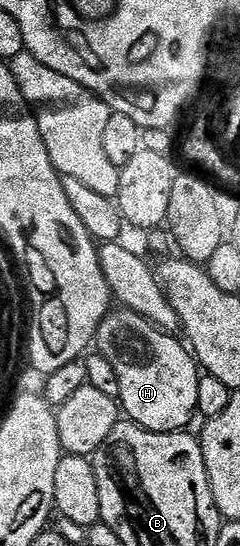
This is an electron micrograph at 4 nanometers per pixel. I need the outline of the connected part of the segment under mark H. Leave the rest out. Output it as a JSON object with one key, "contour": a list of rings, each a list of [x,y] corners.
{"contour":[[[118,307],[110,310],[101,325],[97,327],[95,337],[96,351],[115,370],[119,378],[119,408],[133,423],[147,430],[156,432],[180,432],[190,427],[193,416],[198,415],[199,382],[203,372],[197,363],[197,357],[184,343],[177,341],[178,337],[172,332],[166,332],[158,324],[151,323],[147,318],[130,310]]]}

